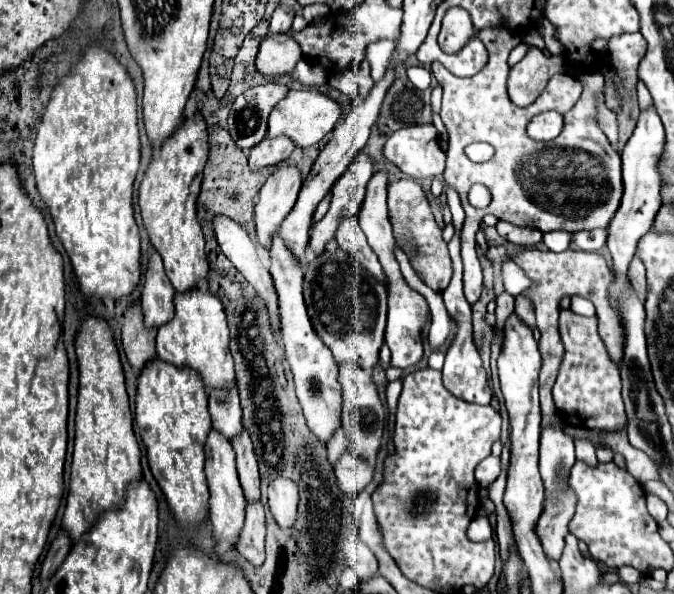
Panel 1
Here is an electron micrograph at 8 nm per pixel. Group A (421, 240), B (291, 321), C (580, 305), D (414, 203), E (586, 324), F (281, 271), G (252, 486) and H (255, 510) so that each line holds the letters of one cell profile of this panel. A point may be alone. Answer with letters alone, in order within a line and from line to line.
A D
B F
C
E
G
H

